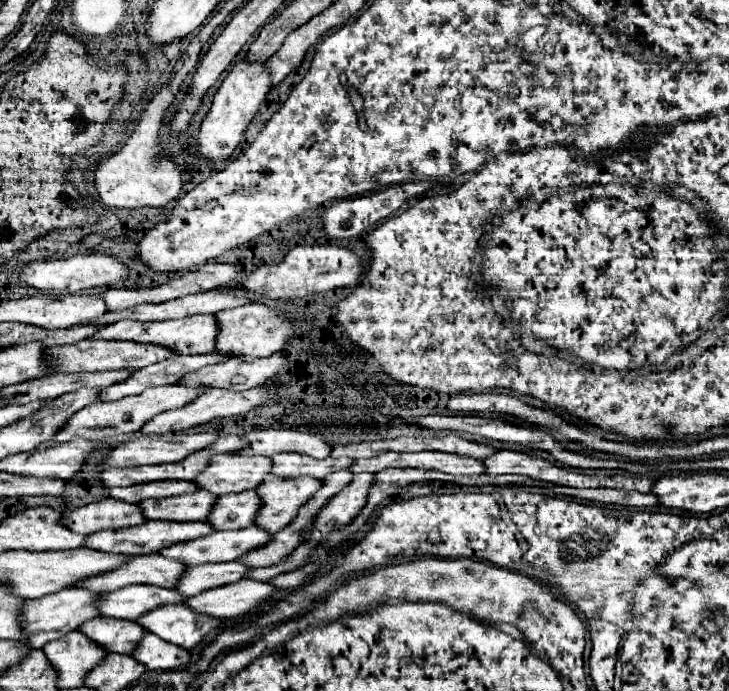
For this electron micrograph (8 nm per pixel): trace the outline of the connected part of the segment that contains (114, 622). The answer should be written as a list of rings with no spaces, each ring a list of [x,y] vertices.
[[[96,617],[80,625],[80,631],[98,643],[100,647],[108,649],[110,653],[126,653],[130,655],[142,637],[148,633],[136,621],[124,621],[114,617]]]

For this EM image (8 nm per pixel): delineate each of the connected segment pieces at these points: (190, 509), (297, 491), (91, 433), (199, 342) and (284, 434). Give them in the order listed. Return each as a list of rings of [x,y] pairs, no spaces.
[[[200,489],[200,491],[178,495],[178,497],[140,501],[140,507],[142,507],[146,519],[206,521],[208,513],[212,511],[212,501],[216,501],[216,495]]]
[[[268,475],[256,491],[262,499],[262,509],[256,517],[256,525],[268,529],[270,533],[276,533],[296,517],[296,509],[316,493],[324,485],[322,481],[316,481],[312,477],[300,477],[300,479],[280,479]]]
[[[174,383],[174,385],[164,385],[164,387],[152,387],[140,395],[124,397],[120,401],[110,401],[110,403],[102,401],[96,405],[88,405],[88,407],[80,409],[78,413],[74,413],[54,439],[56,441],[70,441],[70,439],[74,439],[74,435],[82,437],[82,439],[106,439],[110,435],[140,431],[142,425],[146,421],[150,421],[154,415],[164,413],[168,409],[180,409],[180,405],[188,405],[188,401],[196,401],[196,397],[200,397],[200,393],[208,393],[208,387],[202,387],[202,385],[186,387],[186,385]]]
[[[196,315],[196,317],[184,317],[184,319],[172,319],[172,321],[132,321],[122,319],[118,323],[112,323],[104,327],[102,331],[94,333],[92,339],[118,339],[118,341],[136,341],[136,343],[154,343],[170,347],[178,353],[208,353],[216,349],[216,315]]]
[[[254,429],[244,439],[250,443],[242,455],[266,455],[272,457],[276,453],[292,451],[292,453],[302,453],[310,457],[324,459],[330,455],[332,447],[318,439],[316,435],[302,433],[296,429]]]

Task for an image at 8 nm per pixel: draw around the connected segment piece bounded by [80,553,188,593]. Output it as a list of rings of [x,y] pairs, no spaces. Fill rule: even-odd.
[[[160,553],[138,555],[138,557],[132,557],[120,569],[82,581],[80,587],[90,589],[94,593],[108,593],[108,591],[116,591],[116,589],[136,585],[136,583],[176,589],[186,569],[188,565],[180,565],[180,561],[172,561]]]

